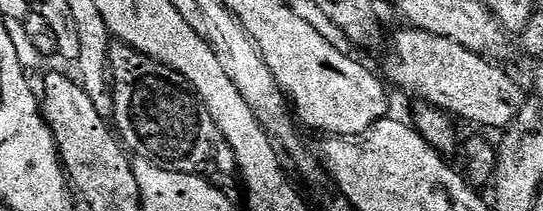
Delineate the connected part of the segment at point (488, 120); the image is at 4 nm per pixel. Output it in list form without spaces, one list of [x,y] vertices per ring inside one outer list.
[[[405,27],[394,37],[394,50],[386,61],[385,76],[390,76],[391,86],[399,85],[410,93],[419,93],[421,100],[453,114],[463,117],[474,125],[483,125],[483,130],[506,131],[518,117],[522,105],[522,89],[501,69],[493,65],[489,56],[468,51],[452,39],[432,35],[423,29]]]

